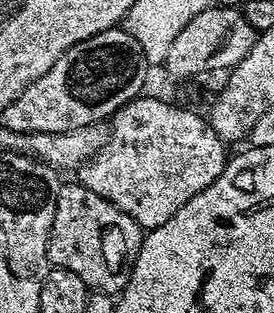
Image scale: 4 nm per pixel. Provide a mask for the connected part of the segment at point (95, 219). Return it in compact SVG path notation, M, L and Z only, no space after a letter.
M80 183L62 184L55 199L55 219L51 223L49 236L49 263L50 266L67 271L75 271L79 279L83 279L86 289L95 293L111 293L120 295L131 279L131 271L135 267L135 259L141 250L143 230L131 215L119 211L103 195L95 195L85 185Z

